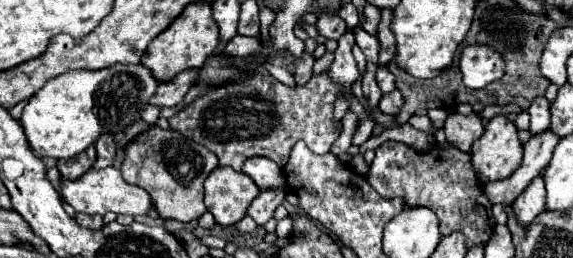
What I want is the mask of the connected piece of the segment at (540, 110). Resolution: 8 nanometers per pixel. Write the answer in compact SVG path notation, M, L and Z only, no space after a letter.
M542 96L536 98L528 108L528 114L530 114L530 128L528 128L530 136L542 134L550 124L550 102Z

